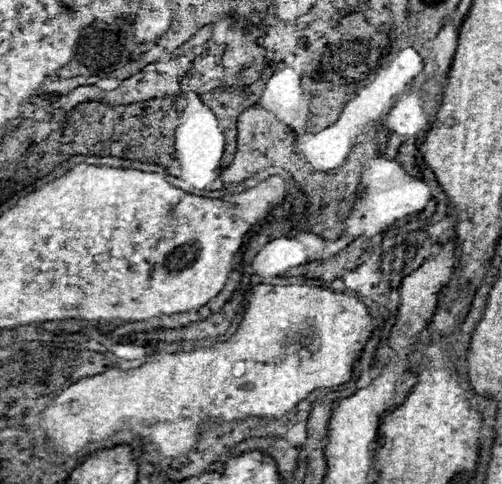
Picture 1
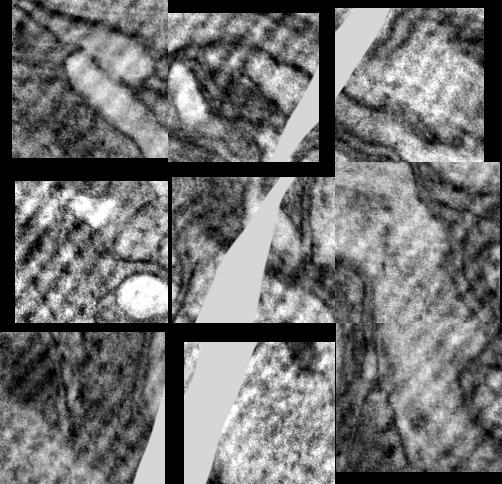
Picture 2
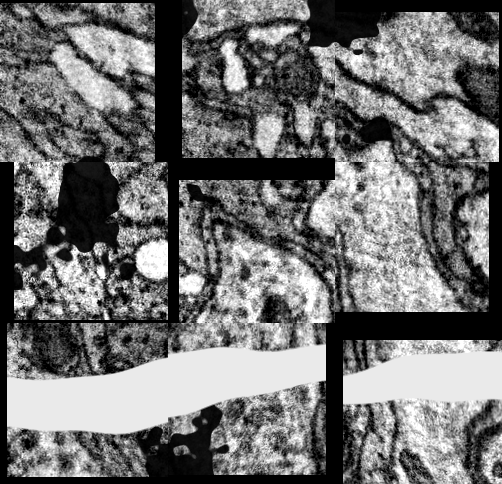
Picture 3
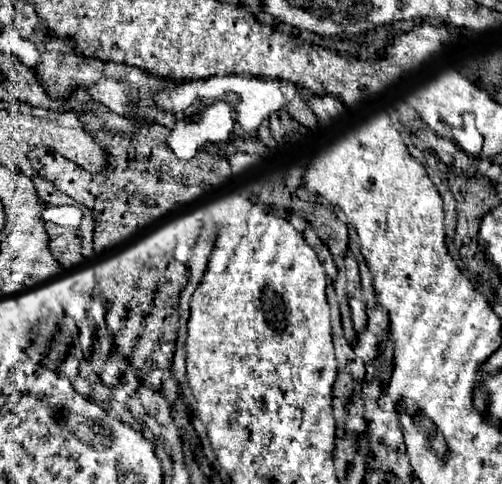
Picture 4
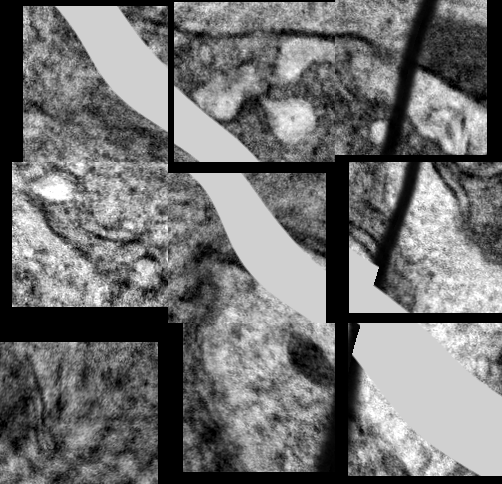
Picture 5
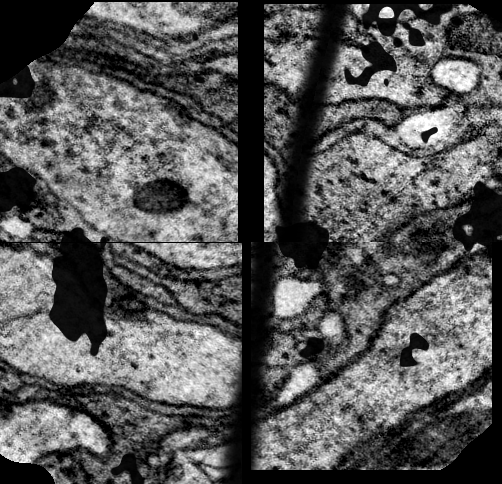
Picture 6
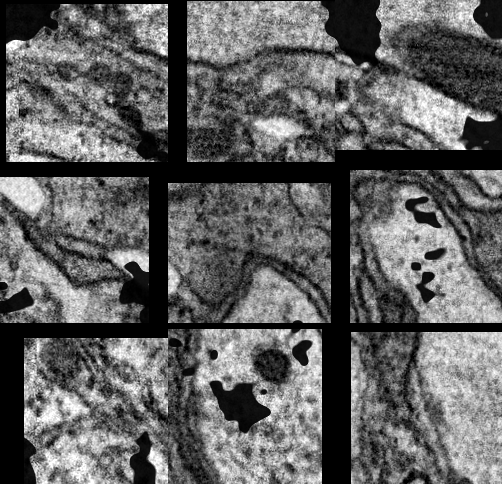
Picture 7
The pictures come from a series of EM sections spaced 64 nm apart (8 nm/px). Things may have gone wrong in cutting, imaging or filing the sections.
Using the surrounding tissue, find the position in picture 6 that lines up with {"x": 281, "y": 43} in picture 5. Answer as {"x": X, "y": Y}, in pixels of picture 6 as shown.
{"x": 361, "y": 337}

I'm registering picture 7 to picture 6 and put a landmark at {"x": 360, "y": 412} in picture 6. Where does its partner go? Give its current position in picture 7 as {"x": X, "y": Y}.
{"x": 318, "y": 11}

